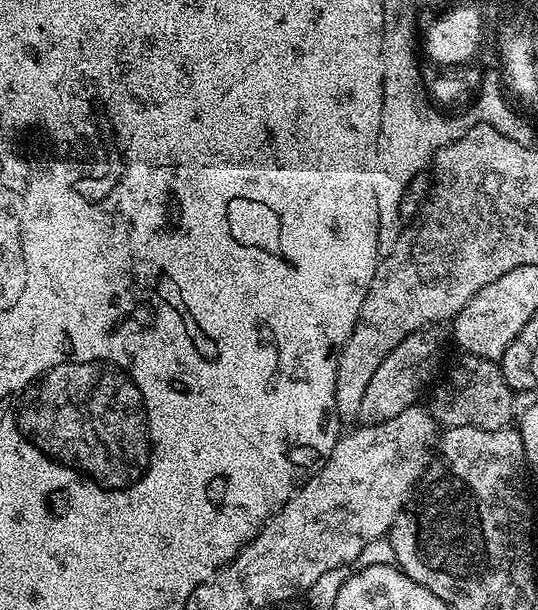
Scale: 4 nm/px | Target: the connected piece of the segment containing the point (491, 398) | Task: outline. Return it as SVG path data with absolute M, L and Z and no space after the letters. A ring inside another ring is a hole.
M464 354L462 360L468 365L468 379L456 374L449 382L444 382L426 402L426 408L439 427L476 426L484 431L505 429L514 418L514 392L502 376L499 361L491 358L479 358L473 354Z

